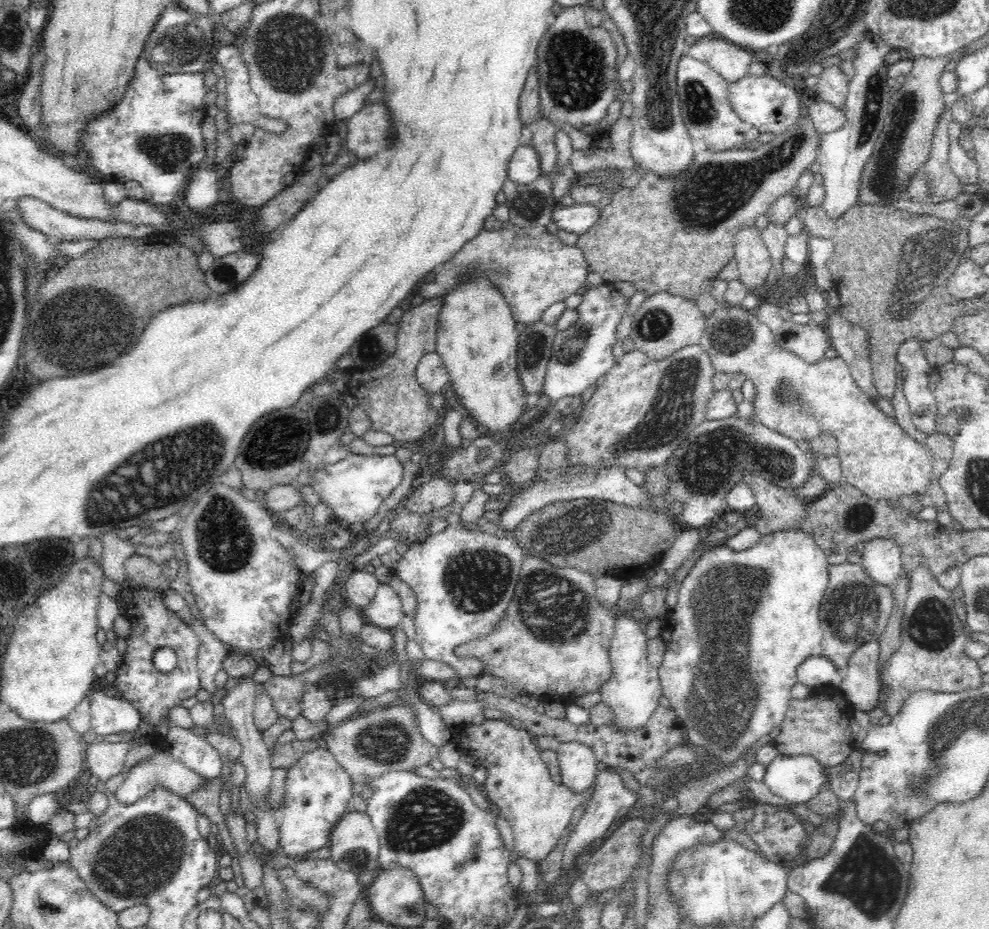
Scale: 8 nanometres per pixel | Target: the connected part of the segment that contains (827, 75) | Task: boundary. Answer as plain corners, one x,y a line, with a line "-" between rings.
838,64
832,66
822,66
823,71
818,76
817,85
813,90
816,91
820,101
834,104
836,109
845,106
849,81

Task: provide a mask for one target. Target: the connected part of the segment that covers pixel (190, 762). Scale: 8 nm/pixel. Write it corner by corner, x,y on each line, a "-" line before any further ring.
170,725
168,741
169,751
174,759
184,763
190,770
198,773
206,780
219,776
222,770
222,759
218,750
214,749
206,739
200,738
194,731
181,726

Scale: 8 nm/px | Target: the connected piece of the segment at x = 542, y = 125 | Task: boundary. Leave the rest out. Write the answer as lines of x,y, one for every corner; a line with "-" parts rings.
540,118
532,126
535,132
531,146
538,153
541,174
550,174
557,163
557,128
547,118

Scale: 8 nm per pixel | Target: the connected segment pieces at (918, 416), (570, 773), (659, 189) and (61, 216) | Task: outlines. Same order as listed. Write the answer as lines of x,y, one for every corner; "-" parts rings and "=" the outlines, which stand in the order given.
912,338
904,342
898,348
897,360
906,369
904,395
909,403
911,420
920,432
932,434
936,431
940,408
936,395
930,391
930,375
934,368
926,359
923,341
=
562,742
557,753
562,785
579,794
595,785
597,758
590,747
578,742
=
803,108
802,114
803,115
800,116
799,120
796,121
796,124
790,126
786,132
776,134
771,142
765,144
762,143
758,148
754,148
754,150
747,148
744,150
728,149
727,151
718,151
718,154
716,154
716,151
712,151
708,148
703,151
702,154
695,154
694,152
690,168
680,177
662,179
662,177
656,177
656,175
648,173
634,189
621,187
612,195
611,202
605,206
599,219
596,221
596,224
594,224
590,230
586,230
584,234
579,236
579,239
576,242
576,248
583,249
583,253
586,256
591,270
598,272
598,274
602,276
604,283
614,284
615,281
623,280
631,282
636,291
644,291
649,296
658,294
658,292
668,292
674,296
686,297
689,300
694,300
696,302
696,305
698,305
698,308
700,308
704,317
710,316
710,314
718,308
720,303
716,298
710,296
709,288
712,286
715,276
719,274
724,267
722,265
724,258
729,258
728,262
734,258
735,234
738,232
739,228
754,225
756,218
761,214
764,215
768,208
771,207
771,204
774,203
779,196
793,192
800,175
804,171
808,171
811,164
817,161
822,134
815,129
813,122
808,119
808,112
805,111
805,108
=
22,196
22,198
16,198
15,202
18,213
22,215
22,219
26,221
28,226
31,226
34,230
42,231
48,236
52,236
54,240
58,242
71,242
83,241
94,243
96,240
104,240
106,237
117,236
129,236
134,238
144,238
156,232
153,226
147,224
128,224
127,222
102,222
97,218
78,218
74,215
52,208
47,202
38,200
37,198
30,198
29,196

